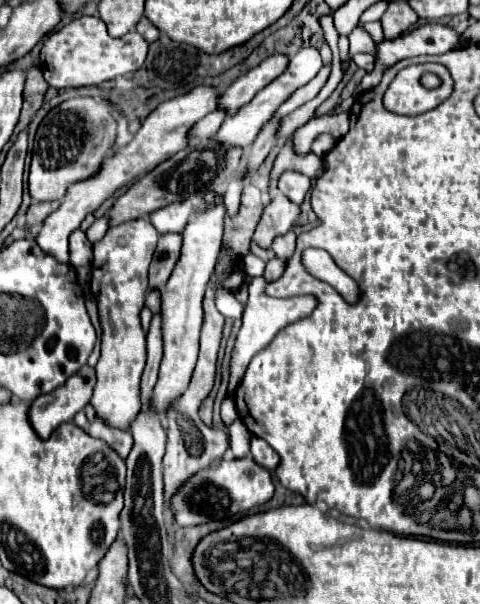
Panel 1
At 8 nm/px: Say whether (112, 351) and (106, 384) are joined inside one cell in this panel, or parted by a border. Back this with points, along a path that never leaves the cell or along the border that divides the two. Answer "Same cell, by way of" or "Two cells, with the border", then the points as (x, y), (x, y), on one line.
Same cell, by way of (109, 368)

